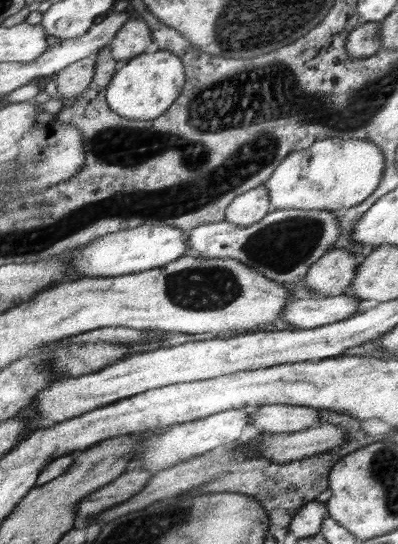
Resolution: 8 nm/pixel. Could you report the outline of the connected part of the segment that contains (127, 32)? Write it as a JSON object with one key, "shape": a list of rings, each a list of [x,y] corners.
{"shape":[[[131,17],[110,41],[112,58],[121,64],[141,56],[151,45],[152,32],[148,22]]]}

